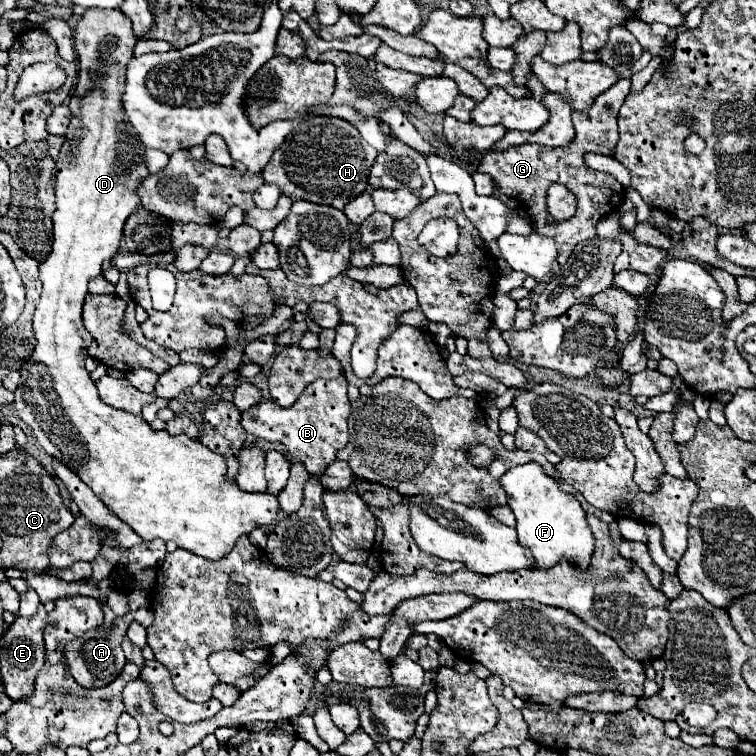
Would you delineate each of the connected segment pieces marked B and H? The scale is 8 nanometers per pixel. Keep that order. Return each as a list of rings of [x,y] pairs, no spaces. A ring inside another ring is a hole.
[[[342,374],[334,380],[314,380],[292,406],[278,406],[272,400],[264,400],[242,412],[240,424],[256,438],[284,444],[294,460],[302,462],[310,474],[320,476],[336,460],[336,452],[348,444],[348,416],[352,406],[346,390],[348,382]]]
[[[312,118],[300,124],[284,144],[272,154],[272,160],[262,170],[266,184],[276,184],[282,194],[294,200],[302,198],[314,204],[328,204],[338,210],[368,190],[370,168],[378,152],[364,144],[358,130],[340,118]]]

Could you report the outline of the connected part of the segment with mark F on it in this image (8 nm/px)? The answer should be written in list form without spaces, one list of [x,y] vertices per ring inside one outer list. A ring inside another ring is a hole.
[[[528,462],[516,468],[506,470],[500,480],[502,488],[508,494],[508,506],[516,516],[516,530],[520,546],[532,550],[534,568],[548,570],[558,566],[558,562],[568,560],[578,572],[586,572],[594,552],[594,536],[586,522],[586,512],[580,502],[558,488],[558,482],[544,474],[536,462]]]

